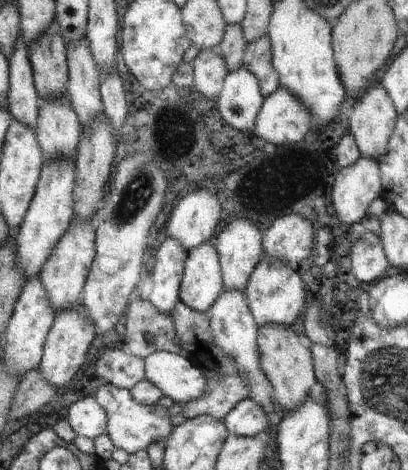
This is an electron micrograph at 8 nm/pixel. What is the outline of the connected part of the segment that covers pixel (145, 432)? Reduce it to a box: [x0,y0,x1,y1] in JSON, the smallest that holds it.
[95,383,174,454]

